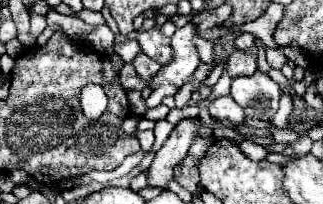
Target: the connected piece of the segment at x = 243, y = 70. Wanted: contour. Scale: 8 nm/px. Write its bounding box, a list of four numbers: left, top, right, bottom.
[224,47,256,79]

